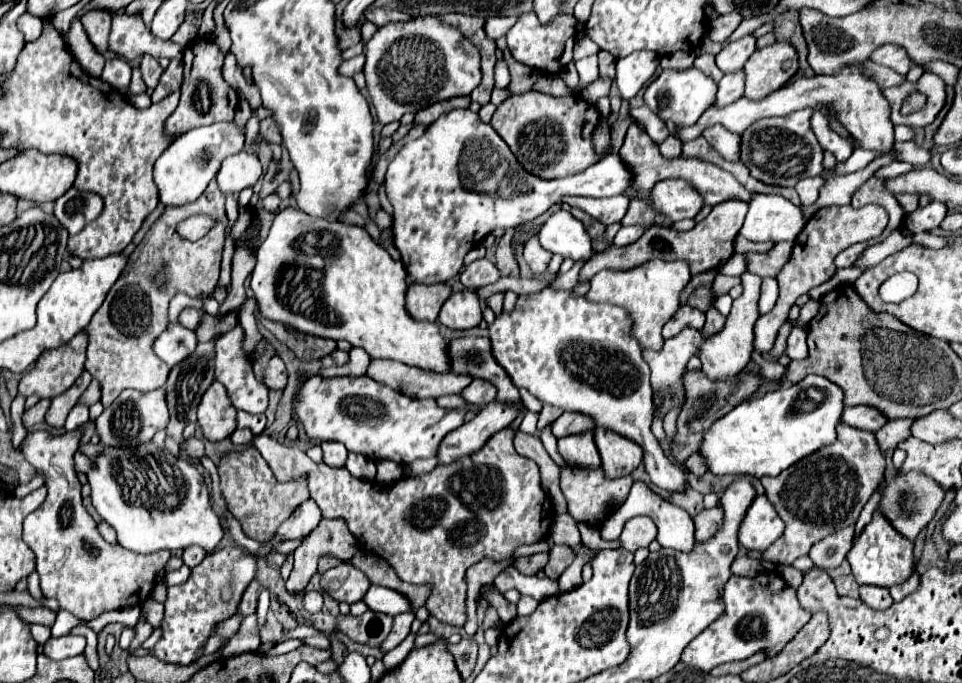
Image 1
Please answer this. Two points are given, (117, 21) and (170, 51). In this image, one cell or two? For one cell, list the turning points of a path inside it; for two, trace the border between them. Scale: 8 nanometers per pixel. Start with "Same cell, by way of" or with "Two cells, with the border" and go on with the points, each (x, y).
Same cell, by way of (156, 47)

